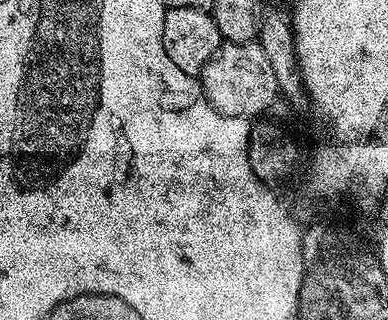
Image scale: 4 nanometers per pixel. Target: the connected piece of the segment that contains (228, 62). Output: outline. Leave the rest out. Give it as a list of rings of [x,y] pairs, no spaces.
[[[256,39],[243,43],[231,41],[222,44],[214,57],[205,65],[199,80],[201,90],[205,92],[211,107],[215,107],[215,111],[223,115],[257,119],[268,114],[265,112],[279,101],[275,71],[271,71],[267,51],[263,51],[261,42]]]

